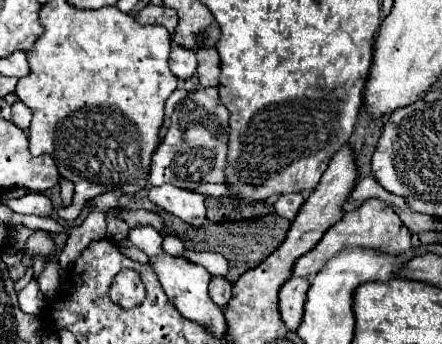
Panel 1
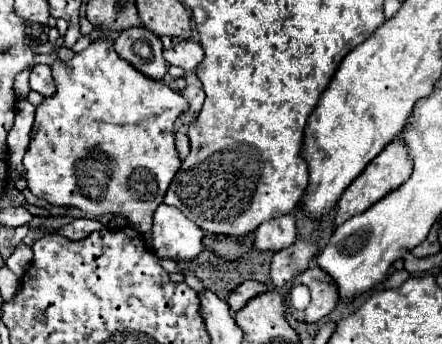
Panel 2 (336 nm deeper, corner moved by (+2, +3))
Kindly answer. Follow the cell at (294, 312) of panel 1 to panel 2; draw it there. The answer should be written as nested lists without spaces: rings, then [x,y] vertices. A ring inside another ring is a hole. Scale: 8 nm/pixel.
[[[314,266],[314,268],[308,268],[306,272],[298,274],[294,278],[294,286],[296,284],[308,286],[310,294],[312,294],[310,306],[304,312],[292,312],[292,316],[296,320],[314,324],[314,322],[322,320],[324,316],[328,316],[336,308],[336,304],[338,304],[338,288],[330,280],[330,276],[326,276],[326,272],[322,272],[322,268]]]

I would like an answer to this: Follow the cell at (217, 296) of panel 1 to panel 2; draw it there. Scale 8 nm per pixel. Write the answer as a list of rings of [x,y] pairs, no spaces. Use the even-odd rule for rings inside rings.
[[[246,280],[246,284],[240,284],[238,288],[234,288],[234,292],[230,292],[230,296],[226,298],[228,306],[232,312],[238,312],[250,298],[258,296],[260,292],[266,292],[266,284],[254,282],[254,280]]]

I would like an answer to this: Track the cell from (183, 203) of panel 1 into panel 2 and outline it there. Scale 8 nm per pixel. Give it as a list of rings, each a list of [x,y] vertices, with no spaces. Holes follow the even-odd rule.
[[[160,204],[154,212],[152,234],[154,248],[164,258],[190,260],[202,252],[202,228],[198,228],[178,208]]]

